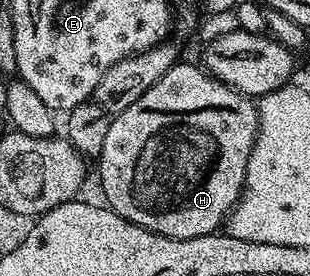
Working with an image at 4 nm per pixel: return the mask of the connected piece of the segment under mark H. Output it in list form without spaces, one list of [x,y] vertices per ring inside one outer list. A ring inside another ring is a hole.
[[[186,60],[180,61],[173,68],[169,68],[169,72],[165,72],[165,76],[161,76],[161,80],[157,80],[157,84],[153,84],[153,88],[149,88],[149,92],[145,92],[145,96],[141,96],[141,100],[129,104],[129,108],[125,108],[125,112],[112,117],[107,133],[107,143],[105,148],[101,148],[97,159],[99,182],[107,189],[106,205],[113,208],[115,213],[123,215],[125,220],[166,238],[200,238],[218,231],[241,196],[245,184],[245,167],[249,164],[249,156],[255,147],[255,137],[258,131],[259,111],[253,108],[248,95],[219,82],[212,74],[208,74],[202,65],[190,66]]]

